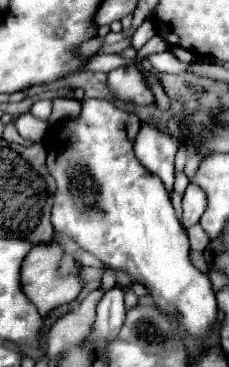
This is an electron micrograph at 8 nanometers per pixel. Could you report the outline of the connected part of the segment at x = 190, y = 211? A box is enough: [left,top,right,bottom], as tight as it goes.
[182,183,206,229]

